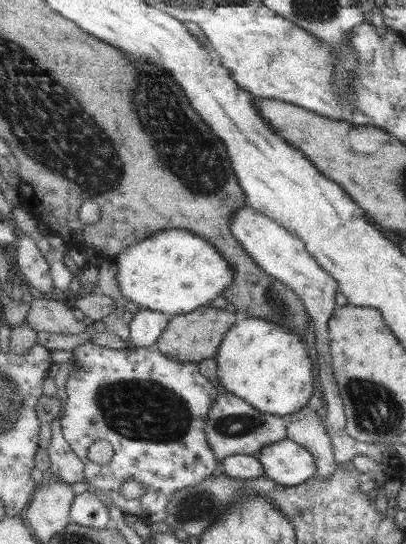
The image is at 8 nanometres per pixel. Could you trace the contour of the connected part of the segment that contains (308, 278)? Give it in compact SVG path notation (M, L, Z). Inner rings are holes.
M248 204L234 213L231 229L234 236L260 265L260 268L287 284L303 300L308 314L312 318L313 326L316 326L316 330L318 330L316 348L322 356L320 362L322 362L322 366L330 366L331 348L328 328L329 320L337 307L334 300L339 291L339 282L307 251L307 244L298 235Z

